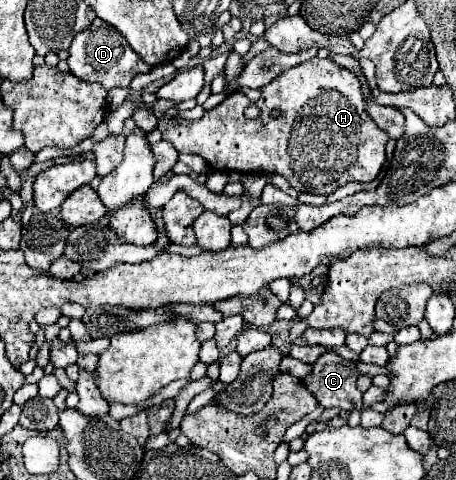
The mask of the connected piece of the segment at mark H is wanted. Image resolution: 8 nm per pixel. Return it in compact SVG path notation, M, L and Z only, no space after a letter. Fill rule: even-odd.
M312 58L282 72L260 92L258 118L244 116L250 100L236 90L200 120L180 124L160 120L158 130L178 152L202 156L212 170L280 174L298 192L332 194L348 182L370 182L378 176L388 136L366 116L360 82L350 70L332 60ZM272 110L280 110L280 116L274 118Z

